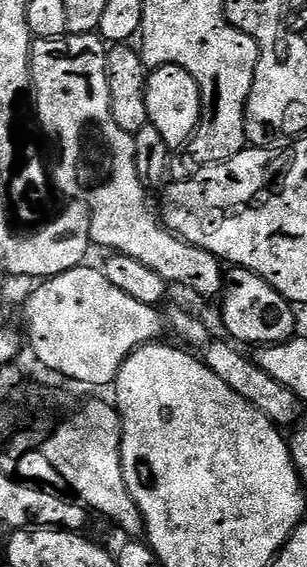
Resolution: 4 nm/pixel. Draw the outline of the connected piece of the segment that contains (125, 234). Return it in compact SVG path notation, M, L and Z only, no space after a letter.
M69 34L60 37L58 40L34 40L30 46L30 79L32 81L32 97L34 96L34 104L38 107L38 120L42 125L41 131L55 132L60 138L62 144L62 164L58 164L58 184L62 184L63 197L71 201L77 202L86 207L86 211L90 214L90 238L95 245L98 244L102 248L110 248L111 253L119 256L127 256L128 258L136 258L136 262L144 262L144 266L148 266L151 270L156 270L156 274L160 274L160 278L164 278L171 285L183 284L186 288L191 288L198 296L214 296L221 297L224 291L224 265L212 254L208 254L203 248L197 248L191 244L186 244L170 232L162 224L161 219L150 209L150 200L148 197L148 189L140 182L140 174L136 170L136 146L134 145L133 135L124 130L120 130L120 126L116 126L116 122L112 118L112 106L110 105L110 95L108 94L108 74L106 73L106 53L107 45L101 36L91 34L89 36L71 36Z

